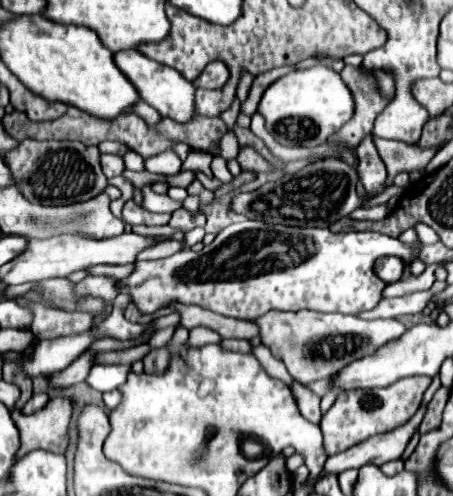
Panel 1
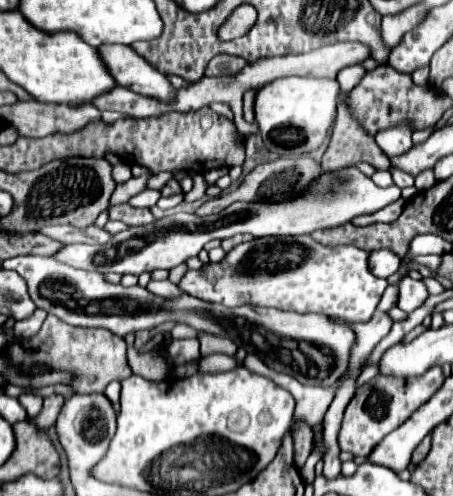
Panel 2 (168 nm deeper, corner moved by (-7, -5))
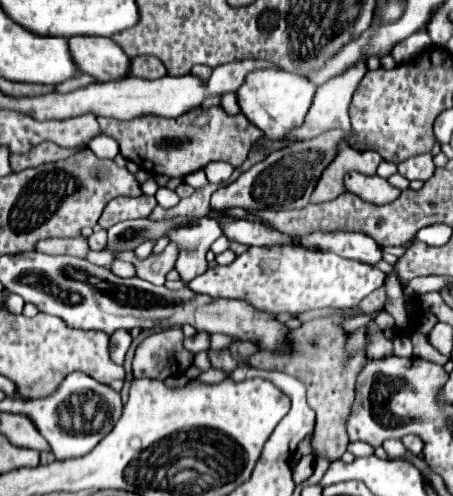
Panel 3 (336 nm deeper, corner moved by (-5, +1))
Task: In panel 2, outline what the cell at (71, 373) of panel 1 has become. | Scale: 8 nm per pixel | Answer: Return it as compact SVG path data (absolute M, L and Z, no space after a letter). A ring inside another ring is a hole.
M47 396L45 400L43 400L43 408L41 408L41 412L35 416L35 418L27 418L27 420L31 420L31 422L35 422L35 426L41 426L43 430L49 430L53 424L55 424L55 420L57 420L57 416L59 416L59 410L61 410L61 406L63 406L63 396Z

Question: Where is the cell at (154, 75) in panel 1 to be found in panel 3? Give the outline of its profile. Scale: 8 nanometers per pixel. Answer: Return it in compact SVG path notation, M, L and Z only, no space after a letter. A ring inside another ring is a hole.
M73 36L69 48L73 48L73 60L81 72L95 80L123 80L131 72L131 58L111 38Z

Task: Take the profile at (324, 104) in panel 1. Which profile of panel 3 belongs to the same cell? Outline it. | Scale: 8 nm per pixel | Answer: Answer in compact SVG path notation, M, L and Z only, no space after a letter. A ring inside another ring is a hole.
M269 70L255 72L245 78L245 84L237 90L241 112L253 122L259 130L263 130L267 140L285 140L291 130L299 128L311 108L317 86L303 76L285 72L285 70Z

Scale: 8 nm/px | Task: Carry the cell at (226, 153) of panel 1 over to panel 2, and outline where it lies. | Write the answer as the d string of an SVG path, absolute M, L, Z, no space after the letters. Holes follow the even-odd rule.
M253 90L243 94L243 118L247 122L253 122L253 118L255 118L255 114L253 114L253 100L255 100L255 92Z

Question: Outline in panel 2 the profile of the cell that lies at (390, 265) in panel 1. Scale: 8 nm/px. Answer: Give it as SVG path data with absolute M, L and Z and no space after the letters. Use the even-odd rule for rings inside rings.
M375 250L369 254L371 254L371 258L369 258L371 272L377 278L389 278L401 264L401 258L397 254L391 254L391 250Z

